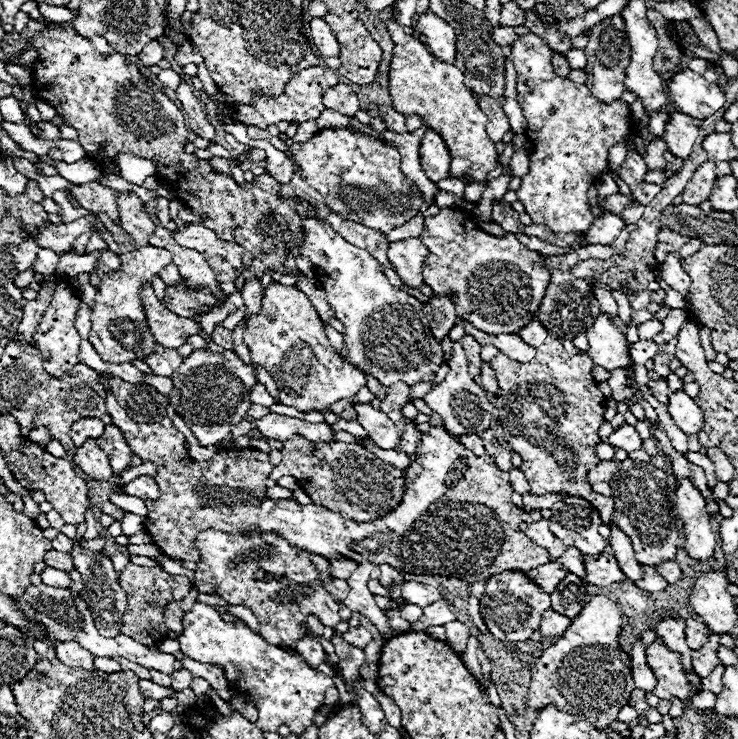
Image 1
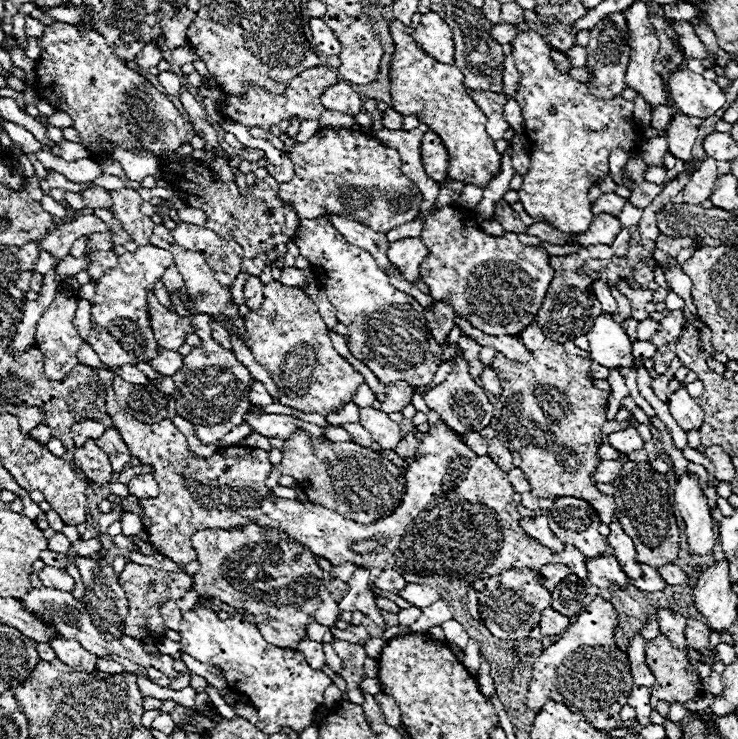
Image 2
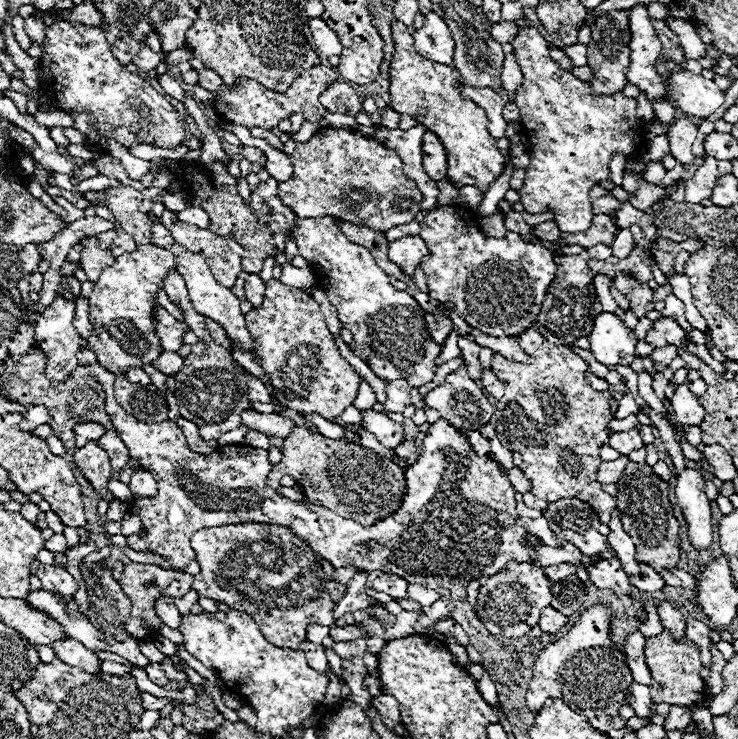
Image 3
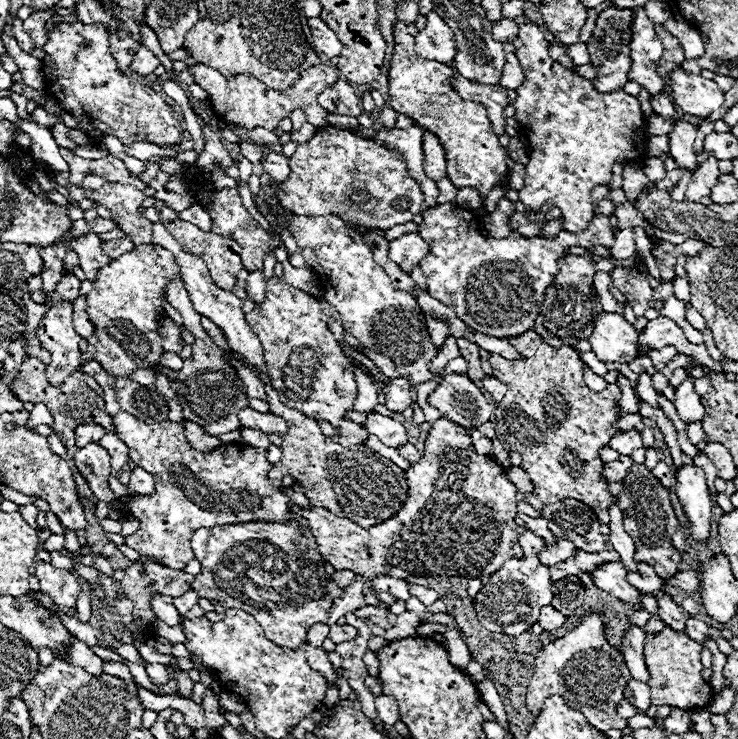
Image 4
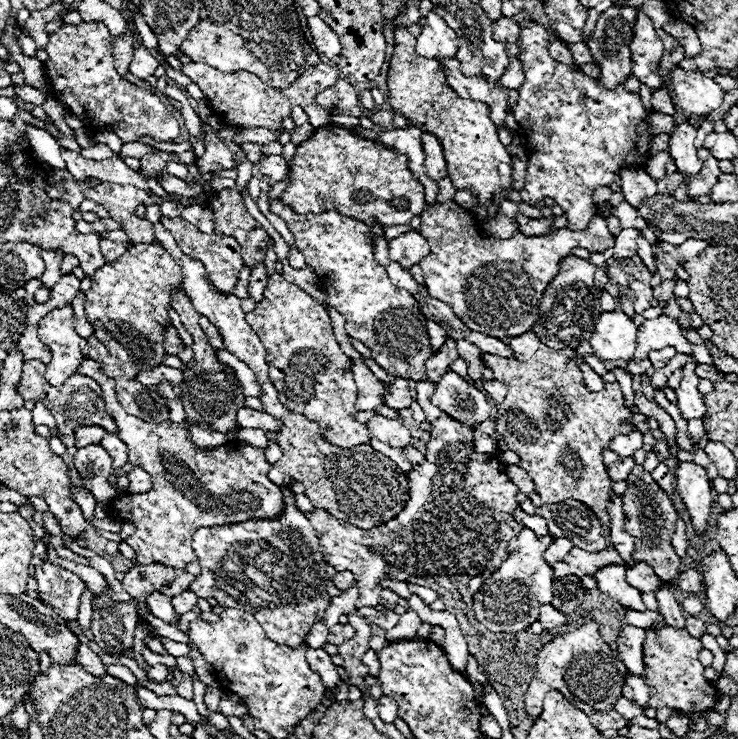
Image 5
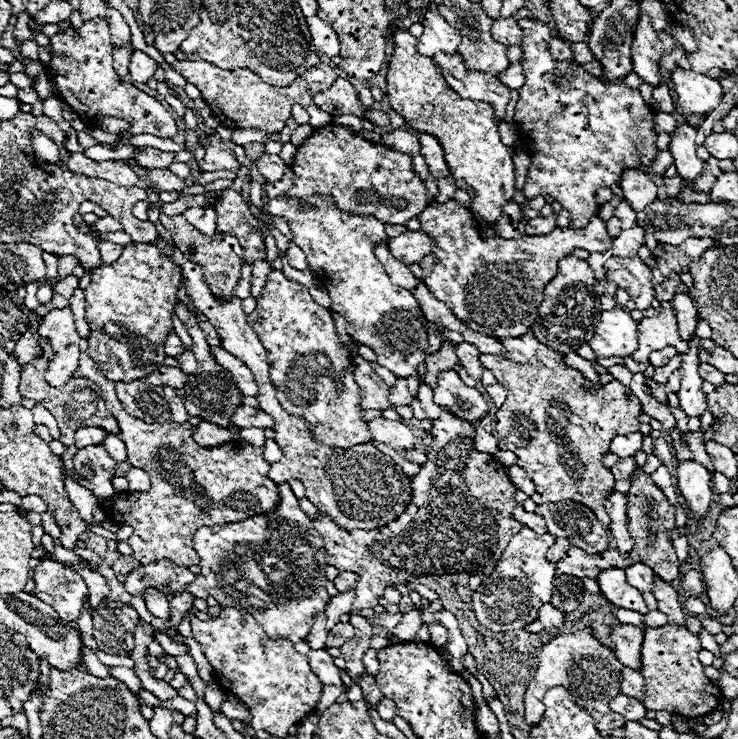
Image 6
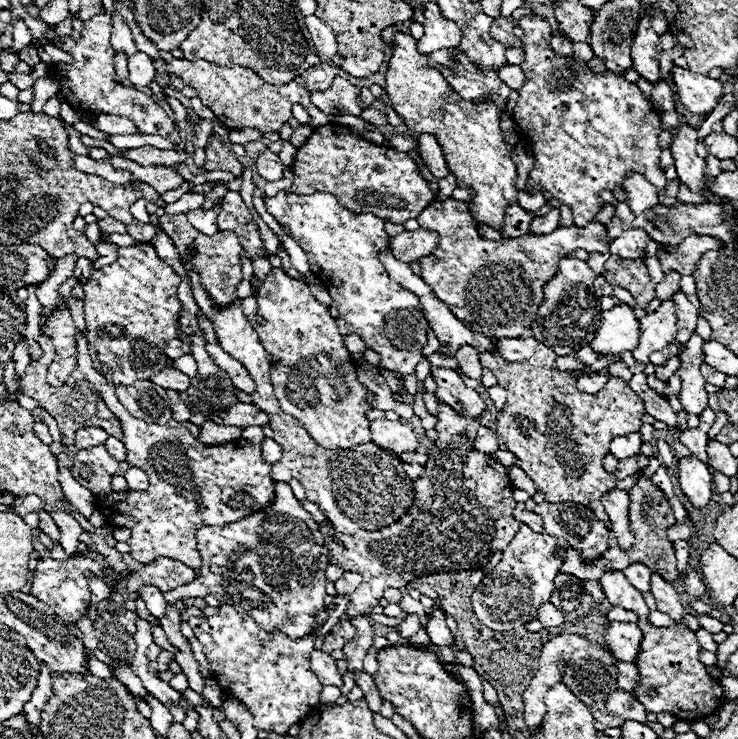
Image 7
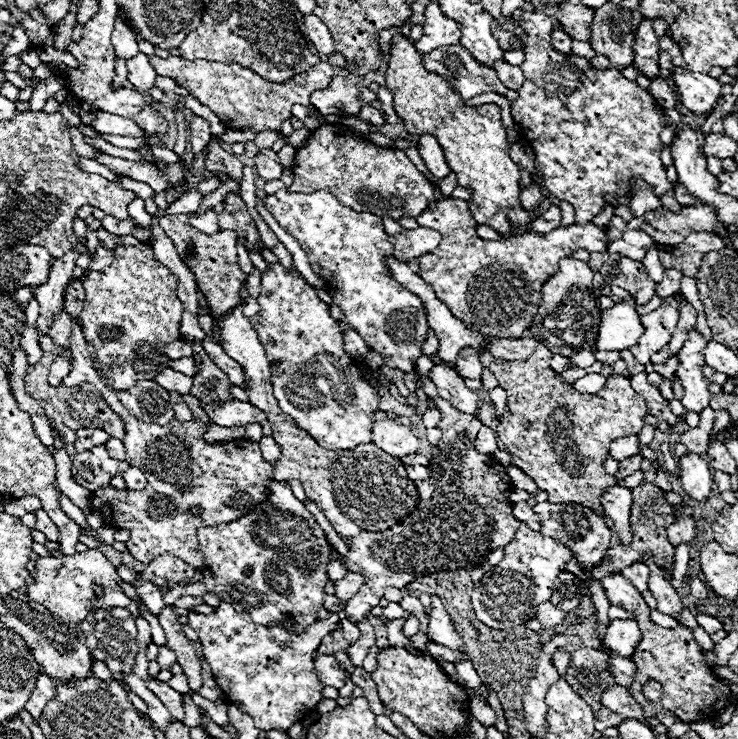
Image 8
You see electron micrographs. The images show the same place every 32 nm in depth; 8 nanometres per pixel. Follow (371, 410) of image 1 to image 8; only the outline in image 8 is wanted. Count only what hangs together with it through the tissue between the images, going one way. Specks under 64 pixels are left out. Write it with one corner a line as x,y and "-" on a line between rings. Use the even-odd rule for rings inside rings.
388,418
374,422
374,440
372,442
394,458
402,458
404,454
414,454
420,446
410,426
404,426

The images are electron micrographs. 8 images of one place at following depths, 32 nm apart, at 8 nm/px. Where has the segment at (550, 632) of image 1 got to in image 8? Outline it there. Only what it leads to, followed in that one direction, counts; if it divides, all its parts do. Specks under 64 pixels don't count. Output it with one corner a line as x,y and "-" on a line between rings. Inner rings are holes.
552,602
540,604
538,606
538,612
536,612
536,618
542,622
544,628
552,628
556,624
562,624
564,622
564,616
566,616
566,612
562,612
560,608
556,608

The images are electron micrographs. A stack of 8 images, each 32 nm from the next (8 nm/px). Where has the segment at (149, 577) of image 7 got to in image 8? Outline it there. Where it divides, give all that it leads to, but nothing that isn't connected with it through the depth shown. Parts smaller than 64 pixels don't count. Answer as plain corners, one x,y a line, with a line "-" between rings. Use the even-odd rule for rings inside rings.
156,556
148,566
146,570
140,572
140,580
150,580
152,584
156,584
158,588
160,586
168,586
168,588
174,588
178,586
180,582
188,580
194,576
194,568
188,566
186,562
174,558
174,556

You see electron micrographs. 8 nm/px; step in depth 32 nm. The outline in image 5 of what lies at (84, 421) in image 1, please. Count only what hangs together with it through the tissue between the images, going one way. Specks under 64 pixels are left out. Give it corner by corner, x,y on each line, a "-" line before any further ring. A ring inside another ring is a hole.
78,426
76,428
76,448
84,448
86,444
98,444
106,436
106,430
102,426

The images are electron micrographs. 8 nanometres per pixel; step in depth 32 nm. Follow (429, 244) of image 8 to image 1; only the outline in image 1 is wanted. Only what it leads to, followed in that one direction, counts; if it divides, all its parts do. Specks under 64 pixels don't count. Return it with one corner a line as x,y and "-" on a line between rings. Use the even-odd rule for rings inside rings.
408,238
390,242
388,260
394,264
400,280
410,288
420,288
424,284
424,258
428,256
428,248
422,244
420,238

